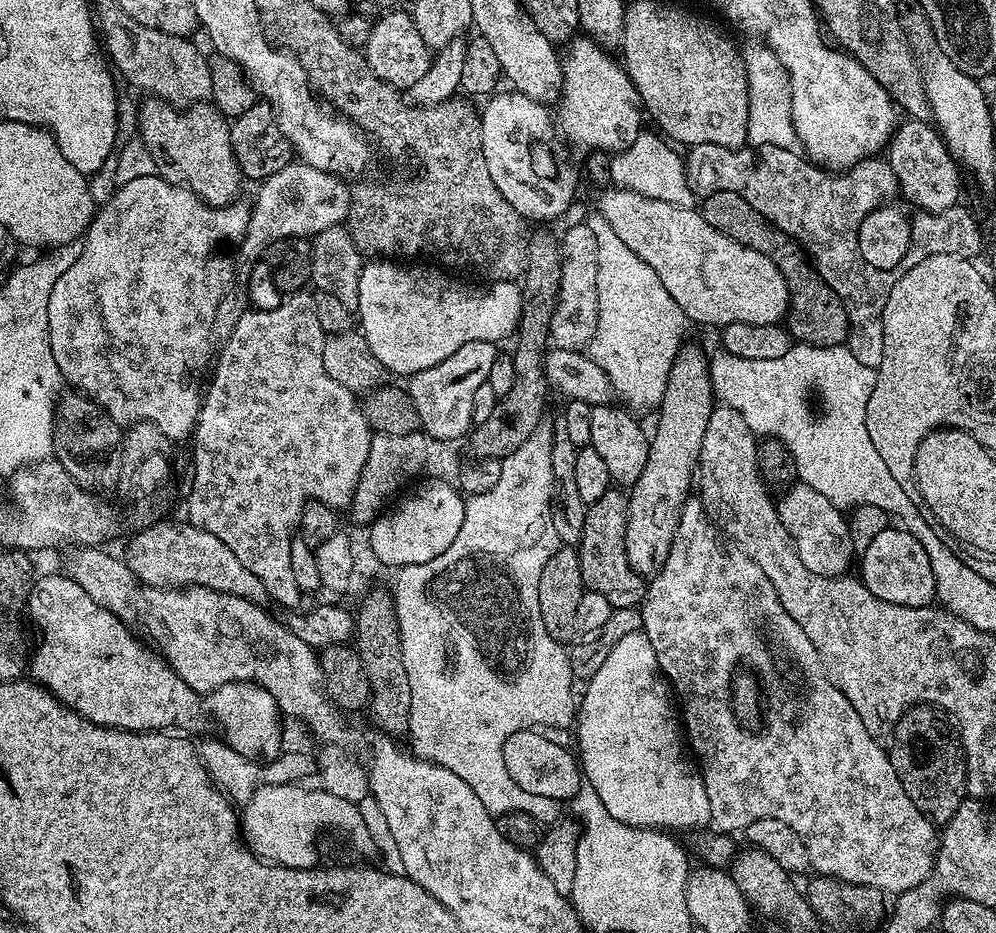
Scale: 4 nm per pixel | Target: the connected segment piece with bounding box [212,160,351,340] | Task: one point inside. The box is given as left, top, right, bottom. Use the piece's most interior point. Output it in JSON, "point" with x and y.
{"point":[297,202]}

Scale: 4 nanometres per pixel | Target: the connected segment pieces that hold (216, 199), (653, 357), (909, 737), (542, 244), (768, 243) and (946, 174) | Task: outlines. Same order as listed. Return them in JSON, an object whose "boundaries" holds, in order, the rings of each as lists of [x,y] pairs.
{"boundaries":[[[[145,99],[138,116],[138,136],[154,156],[156,175],[166,182],[188,188],[215,208],[233,203],[240,192],[240,167],[230,142],[230,124],[211,103],[201,102],[181,110],[163,100]]],[[[592,214],[592,217],[587,217],[586,223],[594,230],[598,242],[598,282],[596,283],[598,286],[598,326],[592,335],[590,355],[610,378],[613,393],[617,397],[621,396],[625,400],[621,401],[629,409],[655,409],[666,390],[666,382],[670,378],[674,358],[680,353],[685,343],[686,317],[678,306],[678,302],[670,298],[666,286],[662,286],[658,274],[654,274],[654,270],[650,270],[646,262],[639,260],[624,245],[622,238],[618,238],[618,234],[610,230],[606,218],[602,218],[599,214]]],[[[918,704],[902,714],[902,718],[896,723],[896,728],[890,737],[892,765],[906,794],[910,794],[910,802],[914,802],[914,806],[918,806],[929,820],[940,826],[945,825],[948,820],[953,818],[954,812],[962,806],[968,796],[968,767],[964,761],[957,733],[953,731],[950,724],[950,729],[948,729],[947,723],[949,724],[949,721],[939,707],[931,704]]],[[[533,231],[528,242],[528,260],[524,264],[522,277],[522,314],[514,333],[516,349],[510,352],[514,362],[514,386],[510,394],[501,396],[494,406],[494,414],[486,422],[475,425],[466,443],[472,447],[472,456],[480,460],[501,459],[514,454],[530,434],[545,419],[544,403],[548,400],[550,389],[544,373],[544,354],[550,340],[550,318],[554,318],[554,306],[560,285],[560,245],[557,237],[547,236],[544,232]]],[[[710,192],[703,197],[702,211],[706,222],[714,226],[726,238],[734,238],[734,242],[742,242],[742,246],[758,250],[766,254],[778,266],[782,278],[788,287],[788,315],[786,327],[793,341],[819,348],[834,348],[844,337],[844,311],[842,302],[834,294],[834,290],[820,277],[819,272],[806,259],[806,253],[792,237],[780,232],[750,202],[733,192]]],[[[905,119],[897,127],[896,134],[886,149],[886,159],[896,175],[899,191],[905,192],[920,210],[935,214],[957,207],[962,172],[949,152],[948,145],[944,143],[943,136],[928,120]]]]}

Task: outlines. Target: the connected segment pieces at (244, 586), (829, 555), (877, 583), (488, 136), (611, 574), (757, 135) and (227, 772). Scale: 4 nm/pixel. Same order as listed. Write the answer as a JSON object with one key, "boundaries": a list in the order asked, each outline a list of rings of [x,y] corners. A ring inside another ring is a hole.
{"boundaries":[[[[149,523],[146,528],[131,537],[132,545],[128,548],[126,563],[137,581],[144,586],[195,586],[209,588],[215,592],[228,592],[231,596],[246,598],[261,606],[269,603],[268,591],[258,577],[250,574],[230,546],[222,538],[214,538],[206,530],[194,525]]],[[[799,482],[793,483],[784,493],[776,504],[776,513],[798,550],[798,558],[802,558],[802,566],[823,576],[845,575],[851,569],[848,567],[854,564],[852,532],[844,521],[845,513],[835,508],[826,494],[818,494],[818,490]]],[[[884,528],[876,532],[868,540],[864,548],[864,557],[859,557],[858,579],[882,602],[890,602],[898,606],[910,606],[911,608],[926,608],[936,600],[936,583],[934,582],[934,570],[930,570],[930,557],[910,534],[907,528]]],[[[515,90],[497,91],[487,97],[488,104],[479,113],[480,137],[482,138],[482,158],[486,160],[486,170],[490,172],[490,179],[498,188],[498,194],[506,198],[514,210],[523,216],[525,221],[552,220],[560,216],[572,204],[572,195],[576,192],[576,180],[570,173],[564,172],[556,152],[552,149],[552,124],[548,116],[543,112],[537,101],[531,100],[529,96],[523,96]]],[[[609,490],[598,498],[598,502],[588,505],[586,526],[582,526],[582,538],[578,545],[585,589],[602,594],[612,608],[636,608],[643,601],[646,591],[645,577],[636,573],[626,558],[627,517],[627,495],[620,490]]],[[[748,42],[752,44],[743,45],[742,55],[744,58],[744,69],[746,70],[746,82],[748,83],[748,139],[749,145],[761,148],[762,146],[778,146],[782,150],[790,150],[791,152],[797,151],[801,147],[798,134],[794,130],[794,122],[792,121],[792,97],[788,91],[788,75],[784,67],[778,62],[778,58],[770,51],[768,45],[763,42]]],[[[206,738],[198,740],[196,752],[200,761],[204,764],[208,775],[215,781],[216,785],[233,803],[243,806],[253,796],[253,792],[261,784],[299,784],[307,781],[307,776],[317,775],[317,757],[311,752],[288,752],[281,751],[274,760],[267,761],[260,769],[261,765],[257,761],[250,761],[242,754],[238,754],[233,748],[223,741],[223,739]]]]}

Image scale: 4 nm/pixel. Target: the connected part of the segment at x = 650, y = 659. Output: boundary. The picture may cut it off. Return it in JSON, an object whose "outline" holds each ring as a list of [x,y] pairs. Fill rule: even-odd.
{"outline":[[[642,630],[626,634],[626,638],[618,641],[610,654],[606,654],[606,662],[598,666],[585,688],[588,689],[584,697],[579,697],[574,721],[578,763],[587,787],[592,788],[598,798],[602,798],[602,806],[606,806],[610,816],[635,828],[655,830],[700,828],[704,823],[707,825],[712,815],[710,798],[706,798],[704,777],[700,775],[697,761],[686,747],[682,724],[677,719],[678,712],[674,707],[673,693],[658,666],[658,658],[654,654],[654,646],[650,646],[648,635]]]}

